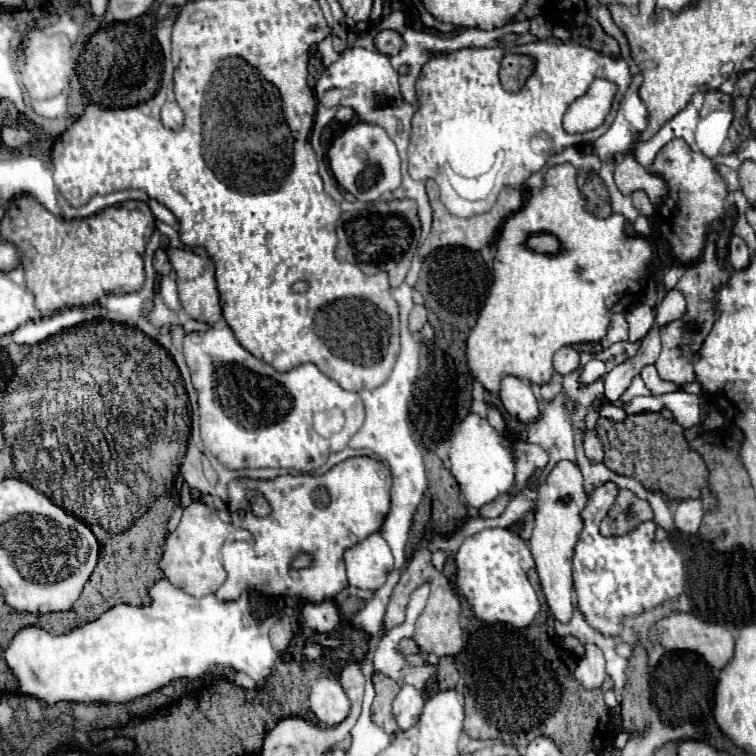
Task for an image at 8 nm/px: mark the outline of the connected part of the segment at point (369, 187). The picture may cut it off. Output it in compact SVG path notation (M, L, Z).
M355 123L339 135L329 149L329 167L337 183L359 201L377 201L381 195L395 191L401 185L401 161L387 133L369 123Z

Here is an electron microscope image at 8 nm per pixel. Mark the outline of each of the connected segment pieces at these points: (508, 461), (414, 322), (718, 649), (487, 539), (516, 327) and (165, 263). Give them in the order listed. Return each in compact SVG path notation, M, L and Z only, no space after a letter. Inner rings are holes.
M469 413L459 423L459 431L451 439L447 465L457 479L467 505L475 509L481 509L497 495L507 493L515 479L515 461L513 461L511 447L507 443L501 443L497 431L487 423L487 419L479 417L477 413Z
M415 305L411 315L409 315L409 329L411 329L411 333L419 333L425 323L427 323L427 309L425 309L425 305Z
M671 611L667 617L655 621L655 625L649 629L649 639L651 643L663 645L667 653L693 651L699 657L703 657L703 661L713 669L723 669L731 661L733 647L735 647L733 633L729 629L725 629L719 623L709 623L691 611Z
M495 527L467 537L455 555L457 589L471 603L475 615L487 623L511 623L527 627L539 611L539 599L527 579L527 571L535 567L527 541L511 529Z
M571 163L553 165L543 177L543 189L531 195L515 215L509 215L499 231L497 253L493 263L493 285L485 307L479 313L477 325L467 339L467 361L473 377L483 383L491 393L499 391L503 375L527 377L531 383L543 385L551 379L553 353L563 345L575 343L599 343L611 323L611 315L619 313L627 303L623 299L628 293L640 295L650 276L649 266L654 257L654 246L641 235L629 235L625 231L627 221L621 213L613 213L607 219L587 211L587 201L577 187L577 169ZM535 231L551 233L559 239L561 249L557 255L535 253L527 247L527 237Z
M157 249L157 251L155 251L153 267L155 267L155 271L157 271L157 273L161 273L161 275L171 273L171 263L169 263L169 257L167 257L167 253L165 253L163 249Z

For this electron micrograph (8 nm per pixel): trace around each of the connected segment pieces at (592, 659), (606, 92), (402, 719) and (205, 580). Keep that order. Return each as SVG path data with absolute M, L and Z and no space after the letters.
M585 643L585 653L577 661L575 677L585 689L601 687L601 683L605 681L605 657L597 645Z
M595 79L585 95L575 99L571 107L563 115L563 127L571 134L583 133L593 129L593 123L603 123L611 109L611 101L615 97L615 83L607 79Z
M403 685L401 687L399 695L393 701L393 715L395 715L397 725L401 729L409 729L419 721L423 701L425 699L423 699L421 691L417 691L413 685Z
M193 501L189 507L185 507L179 527L167 539L161 569L173 587L179 587L189 595L203 597L215 593L217 587L227 577L221 559L221 547L225 541L235 537L237 537L237 529L231 523L223 523L215 507L201 501Z

